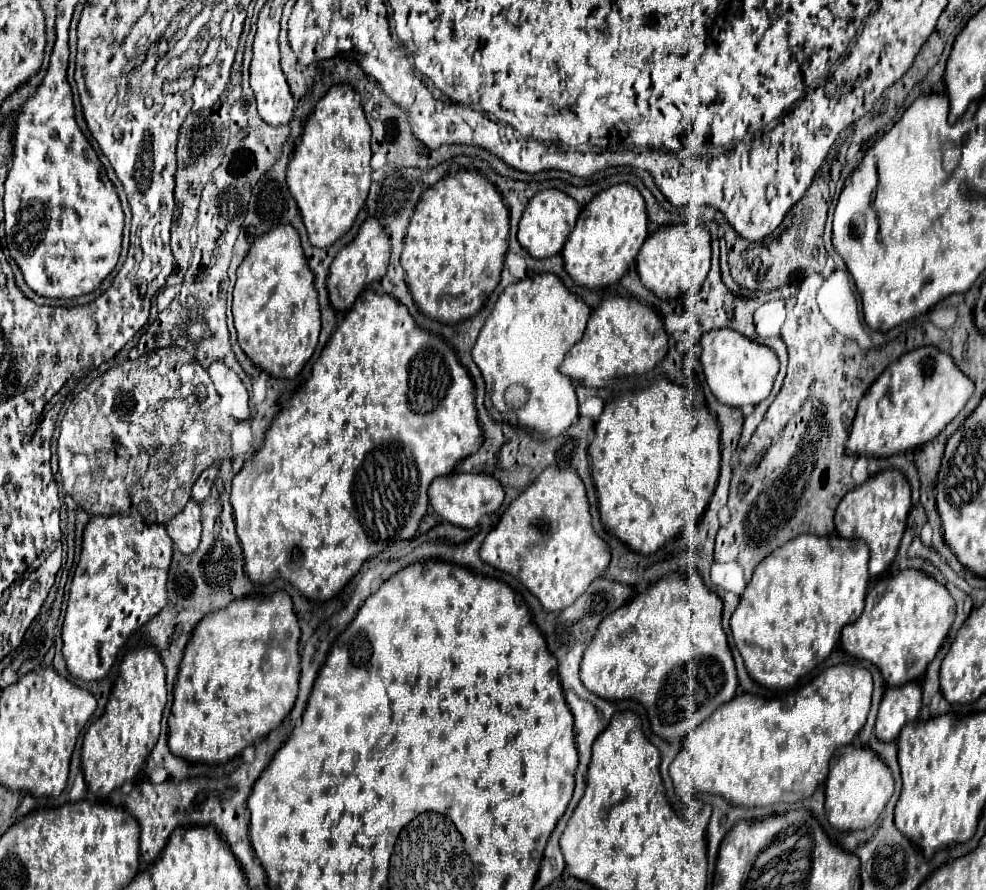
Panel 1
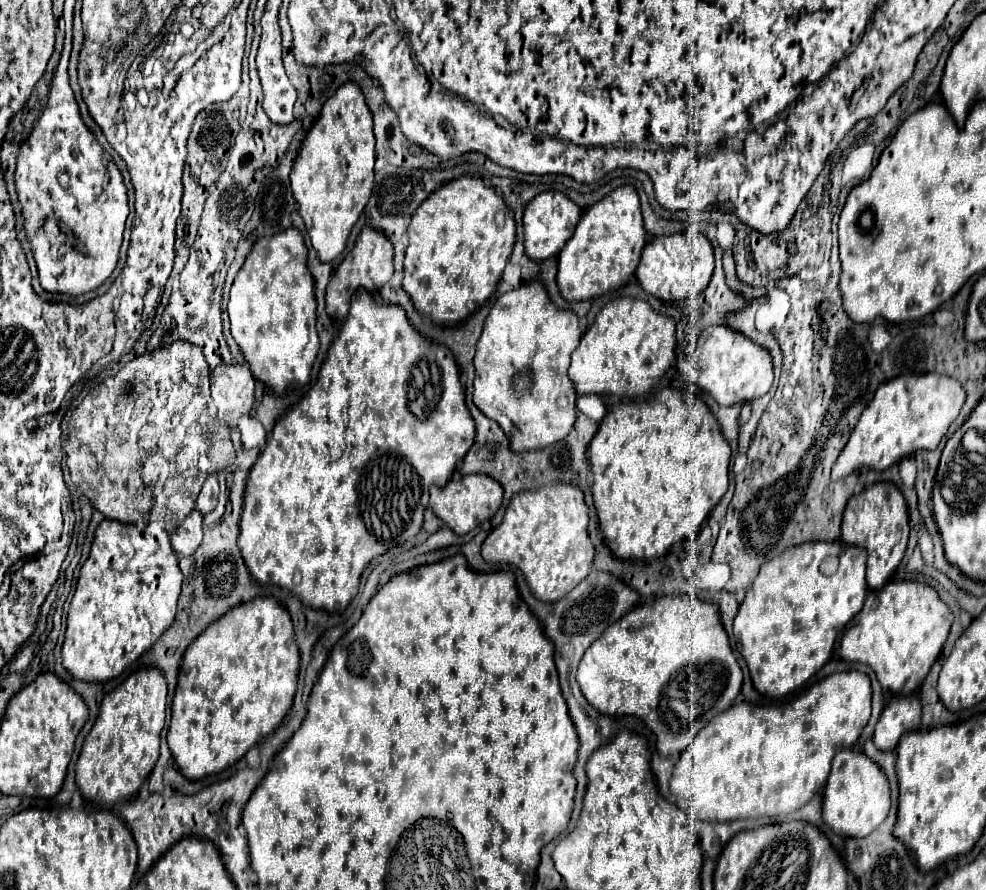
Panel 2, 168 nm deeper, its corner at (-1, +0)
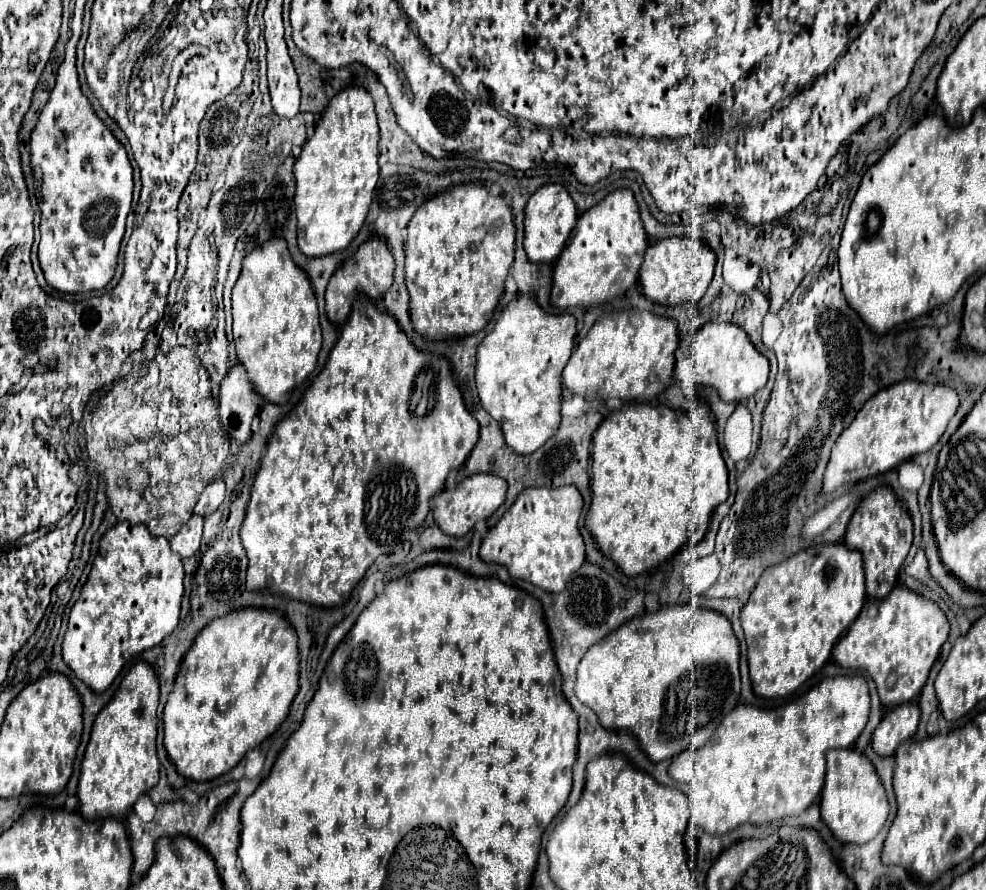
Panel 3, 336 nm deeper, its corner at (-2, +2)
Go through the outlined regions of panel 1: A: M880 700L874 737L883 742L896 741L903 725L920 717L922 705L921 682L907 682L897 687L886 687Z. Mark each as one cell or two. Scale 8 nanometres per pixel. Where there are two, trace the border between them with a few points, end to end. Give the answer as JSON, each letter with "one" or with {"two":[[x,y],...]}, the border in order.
{"A":"one"}

